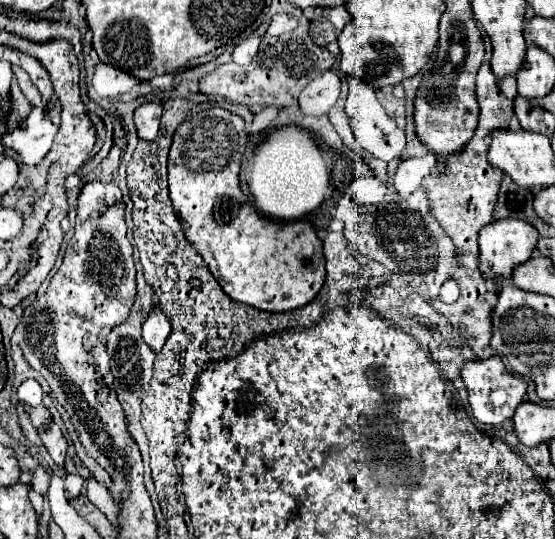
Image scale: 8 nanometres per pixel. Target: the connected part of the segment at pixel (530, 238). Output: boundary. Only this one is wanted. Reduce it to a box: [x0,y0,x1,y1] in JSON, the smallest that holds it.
[479,218,539,278]

